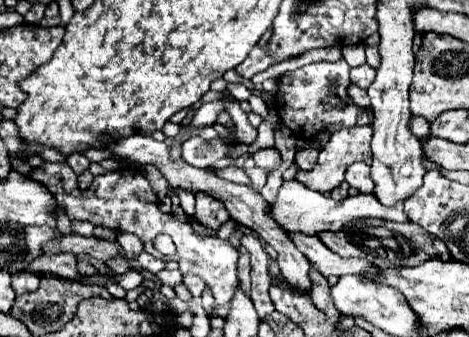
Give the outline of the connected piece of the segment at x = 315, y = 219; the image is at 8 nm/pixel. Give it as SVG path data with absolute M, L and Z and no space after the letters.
M287 180L281 184L277 198L269 204L269 214L283 230L303 232L309 236L315 236L323 230L337 232L355 218L381 218L381 220L391 220L391 222L407 222L403 202L401 202L401 206L387 208L387 206L381 206L381 202L377 202L377 198L373 198L373 194L357 194L357 196L349 196L349 198L337 202L331 196L325 196L325 194L309 190L307 186L301 186L297 180Z

